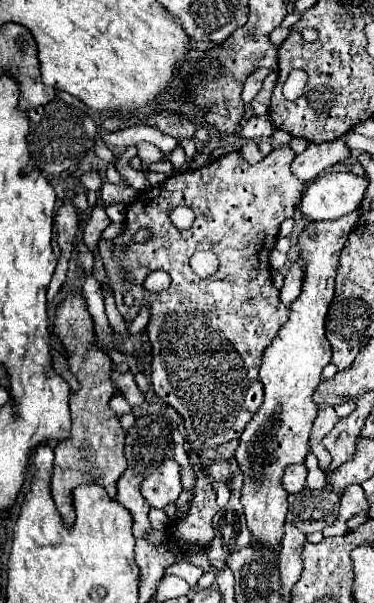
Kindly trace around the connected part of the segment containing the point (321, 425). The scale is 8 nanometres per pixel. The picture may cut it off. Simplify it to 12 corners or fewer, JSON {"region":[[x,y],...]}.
{"region":[[333,407],[319,408],[309,442],[322,470],[332,457],[322,439],[339,419]]}

